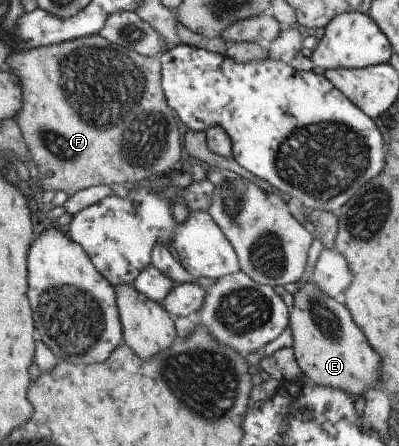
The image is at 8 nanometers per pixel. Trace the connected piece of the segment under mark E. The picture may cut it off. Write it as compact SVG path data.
M309 282L292 296L294 302L289 307L288 318L293 339L291 348L304 378L314 385L351 395L354 400L369 389L379 388L381 358L371 350L345 306L327 298Z

